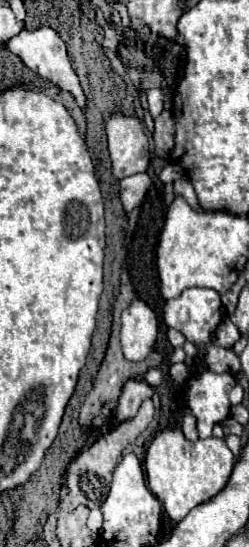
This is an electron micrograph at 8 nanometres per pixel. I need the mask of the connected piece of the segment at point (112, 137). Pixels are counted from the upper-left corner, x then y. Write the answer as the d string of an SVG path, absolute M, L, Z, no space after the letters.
M112 115L106 121L106 135L112 173L116 179L144 173L148 169L150 147L140 119L136 119L134 115Z

